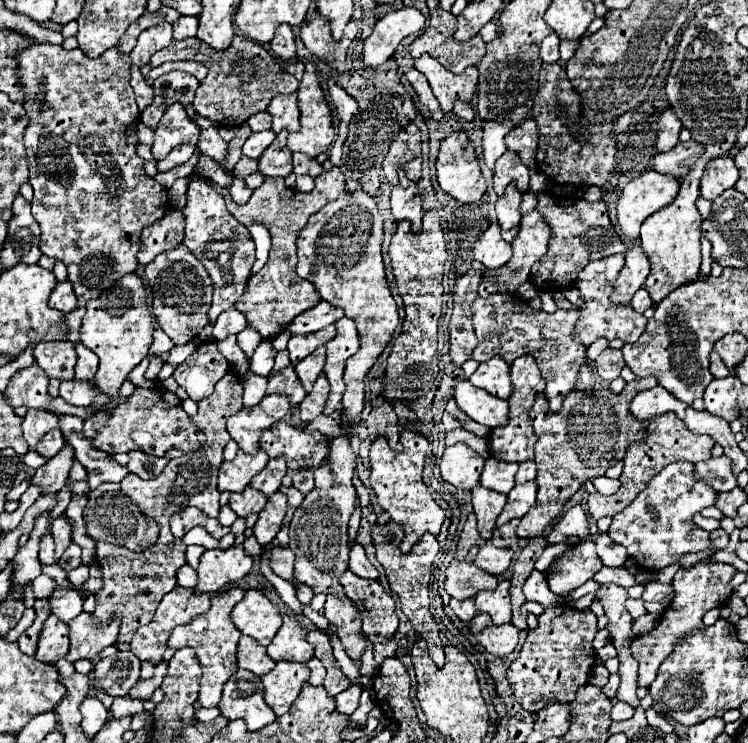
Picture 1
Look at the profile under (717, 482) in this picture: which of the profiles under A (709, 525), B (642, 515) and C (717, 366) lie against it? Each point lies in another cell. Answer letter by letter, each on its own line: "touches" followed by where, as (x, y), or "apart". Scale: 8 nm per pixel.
A: apart
B: touches (703, 480)
C: apart

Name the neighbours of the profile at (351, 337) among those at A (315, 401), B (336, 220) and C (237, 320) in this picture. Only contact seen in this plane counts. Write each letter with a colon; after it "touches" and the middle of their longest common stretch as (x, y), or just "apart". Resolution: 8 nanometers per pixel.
A: touches (328, 393)
B: touches (348, 358)
C: apart

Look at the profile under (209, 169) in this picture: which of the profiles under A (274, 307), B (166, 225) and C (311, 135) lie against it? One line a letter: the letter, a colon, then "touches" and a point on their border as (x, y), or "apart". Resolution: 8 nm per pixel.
A: touches (219, 184)
B: apart
C: apart

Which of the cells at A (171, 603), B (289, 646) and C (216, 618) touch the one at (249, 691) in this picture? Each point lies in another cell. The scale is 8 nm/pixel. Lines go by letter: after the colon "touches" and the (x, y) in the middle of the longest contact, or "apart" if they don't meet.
A: apart
B: apart
C: touches (224, 685)

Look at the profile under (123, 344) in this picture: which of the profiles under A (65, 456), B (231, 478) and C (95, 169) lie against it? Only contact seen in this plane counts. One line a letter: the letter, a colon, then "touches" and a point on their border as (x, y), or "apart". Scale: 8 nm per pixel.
A: apart
B: apart
C: touches (96, 298)

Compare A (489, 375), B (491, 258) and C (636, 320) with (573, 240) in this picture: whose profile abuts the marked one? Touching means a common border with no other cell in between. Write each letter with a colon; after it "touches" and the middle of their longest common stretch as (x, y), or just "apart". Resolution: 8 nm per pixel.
A: apart
B: apart
C: touches (596, 260)

